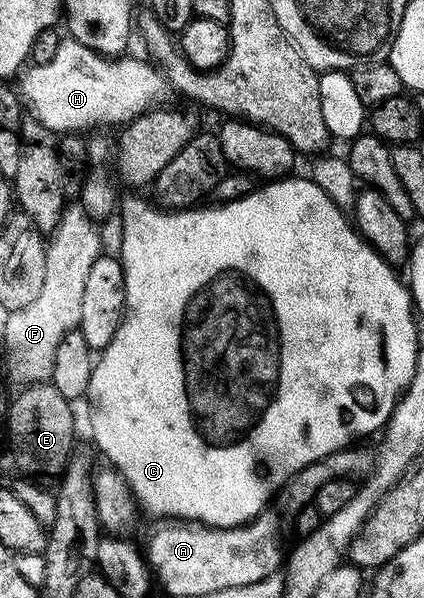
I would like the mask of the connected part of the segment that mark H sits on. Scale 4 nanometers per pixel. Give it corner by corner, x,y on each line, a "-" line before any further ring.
70,36
65,37
50,64
29,65
19,75
18,97
27,113
29,110
35,121
53,132
88,132
93,128
108,128
104,126
111,122
127,124
166,91
166,79
151,61
128,57
113,60
86,48
86,44
78,44

